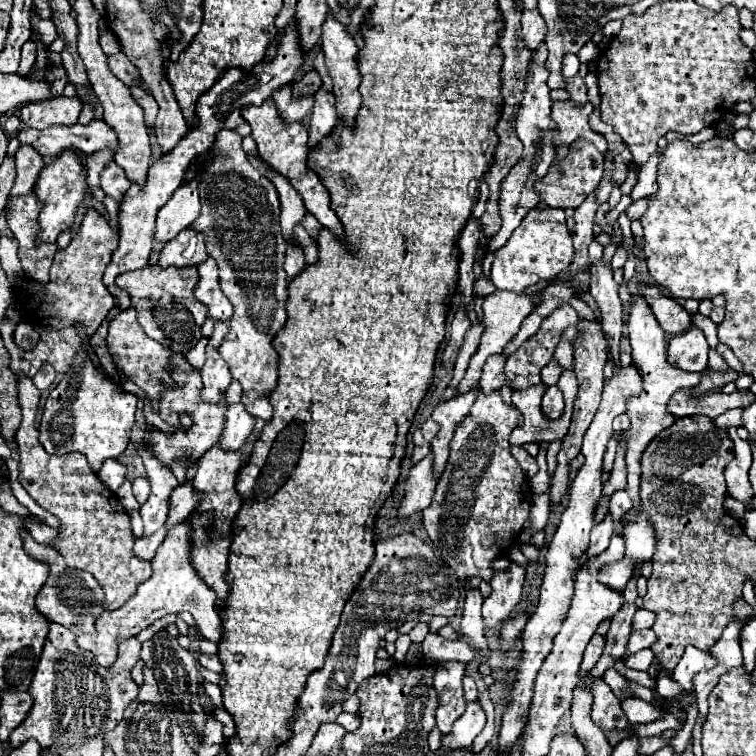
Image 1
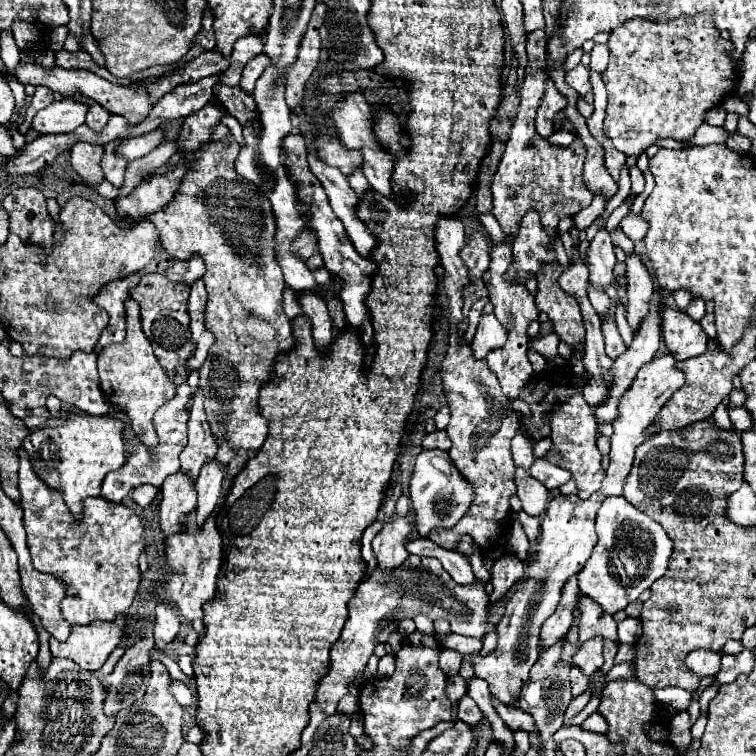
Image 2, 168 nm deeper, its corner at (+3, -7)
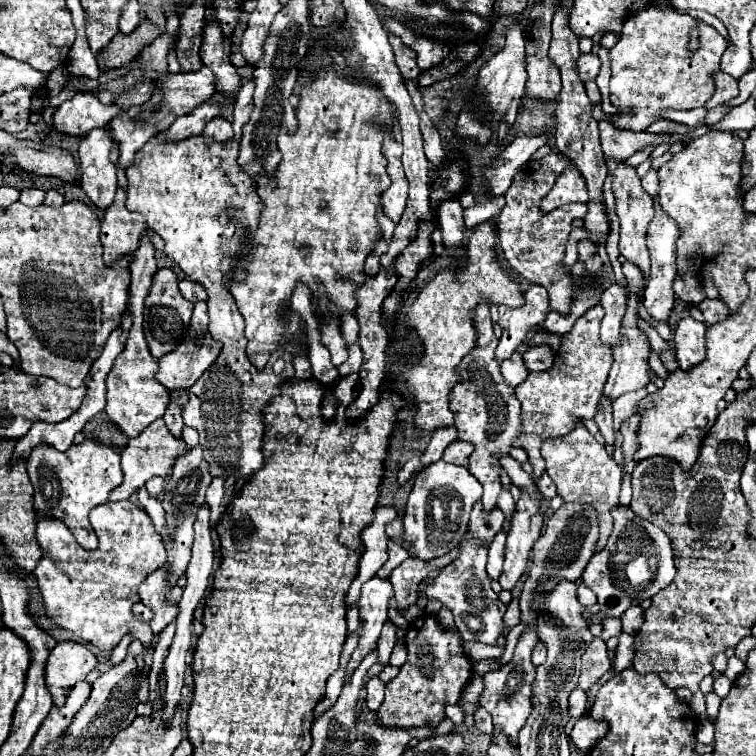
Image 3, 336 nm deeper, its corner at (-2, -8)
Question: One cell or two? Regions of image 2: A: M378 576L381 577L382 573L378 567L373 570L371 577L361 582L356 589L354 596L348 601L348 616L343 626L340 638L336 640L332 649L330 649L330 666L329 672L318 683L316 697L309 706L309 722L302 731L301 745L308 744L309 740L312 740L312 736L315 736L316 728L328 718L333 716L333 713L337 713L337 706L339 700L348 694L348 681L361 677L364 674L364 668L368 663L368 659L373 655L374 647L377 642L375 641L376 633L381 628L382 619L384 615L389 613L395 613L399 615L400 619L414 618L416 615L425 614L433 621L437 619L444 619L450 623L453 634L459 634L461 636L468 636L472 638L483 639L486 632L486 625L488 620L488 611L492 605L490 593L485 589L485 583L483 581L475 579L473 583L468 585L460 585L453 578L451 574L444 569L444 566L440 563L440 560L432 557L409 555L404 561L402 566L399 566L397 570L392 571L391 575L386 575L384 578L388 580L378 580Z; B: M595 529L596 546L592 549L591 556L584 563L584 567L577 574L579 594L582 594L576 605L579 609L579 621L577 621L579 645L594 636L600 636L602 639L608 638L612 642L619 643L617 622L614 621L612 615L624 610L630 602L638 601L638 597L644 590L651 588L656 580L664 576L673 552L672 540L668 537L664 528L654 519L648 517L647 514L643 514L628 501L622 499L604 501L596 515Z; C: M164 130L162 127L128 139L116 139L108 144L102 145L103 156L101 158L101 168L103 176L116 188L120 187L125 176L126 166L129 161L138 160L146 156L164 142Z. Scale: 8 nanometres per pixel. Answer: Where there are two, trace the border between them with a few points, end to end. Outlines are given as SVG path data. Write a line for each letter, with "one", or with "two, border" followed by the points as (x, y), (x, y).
A: one
B: two, border (582, 595), (586, 595), (596, 601), (611, 615)
C: two, border (123, 139), (118, 146), (118, 153), (129, 160)

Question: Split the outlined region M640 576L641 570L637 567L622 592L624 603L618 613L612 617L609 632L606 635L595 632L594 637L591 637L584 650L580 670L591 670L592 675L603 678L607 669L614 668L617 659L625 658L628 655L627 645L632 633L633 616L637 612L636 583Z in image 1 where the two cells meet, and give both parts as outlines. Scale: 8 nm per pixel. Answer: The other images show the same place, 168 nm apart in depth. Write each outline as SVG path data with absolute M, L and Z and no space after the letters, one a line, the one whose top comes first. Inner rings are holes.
M637 567L622 592L624 597L623 606L612 617L609 632L605 635L606 644L604 645L603 654L601 654L599 661L595 662L593 669L590 669L592 675L603 678L603 674L607 669L614 668L617 659L625 658L628 655L627 645L632 633L633 616L637 612L635 605L638 597L636 583L640 576L641 570Z
M595 632L594 637L591 637L591 640L589 640L584 650L583 662L580 665L580 670L589 671L593 669L595 662L599 661L601 654L603 654L605 644L606 636Z

